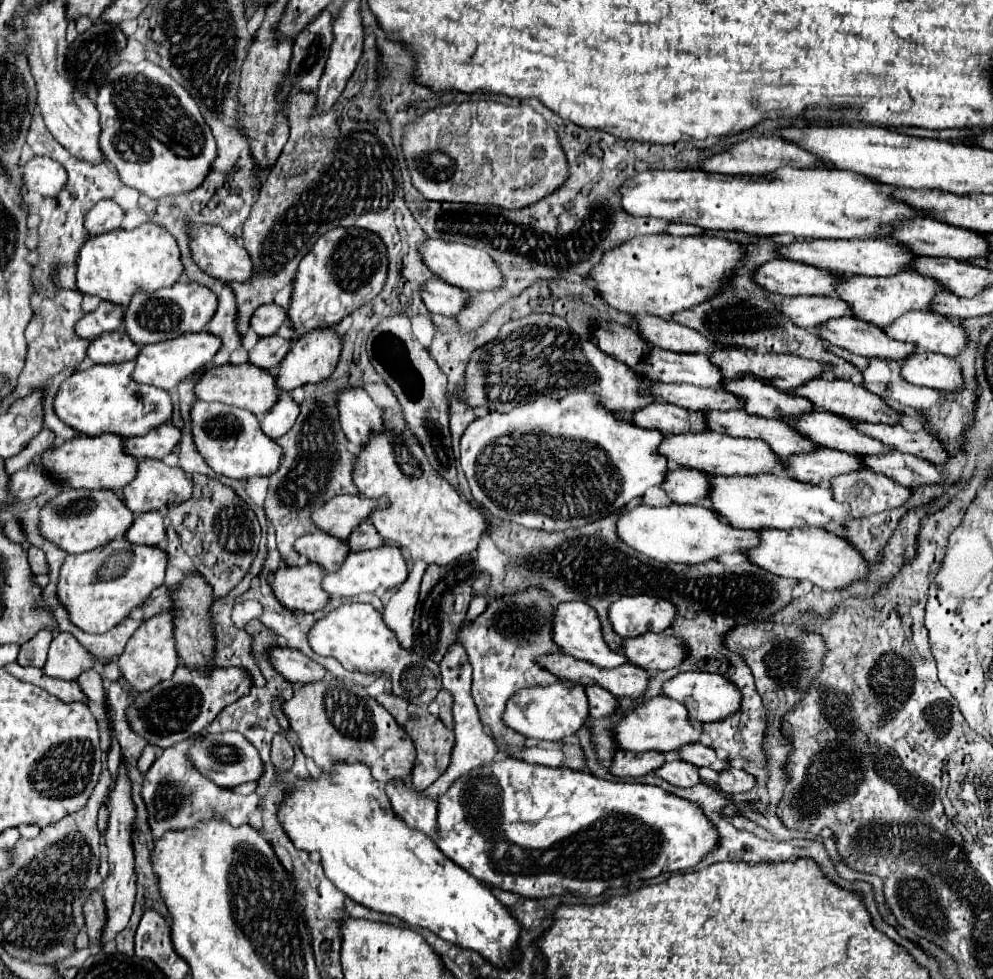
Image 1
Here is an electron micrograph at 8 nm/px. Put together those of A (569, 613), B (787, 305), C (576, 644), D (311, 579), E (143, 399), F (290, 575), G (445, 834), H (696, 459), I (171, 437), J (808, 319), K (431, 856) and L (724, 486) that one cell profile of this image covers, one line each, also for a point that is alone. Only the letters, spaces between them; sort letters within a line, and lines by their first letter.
A C
B J
D F
E
G
H
I
K
L

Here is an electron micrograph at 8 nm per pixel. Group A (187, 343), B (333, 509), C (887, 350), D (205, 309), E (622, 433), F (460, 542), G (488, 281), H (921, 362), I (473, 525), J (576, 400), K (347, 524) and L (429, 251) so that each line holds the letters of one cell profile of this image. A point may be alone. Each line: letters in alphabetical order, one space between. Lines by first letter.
A
B K
C
D
E J
F I
G L
H

